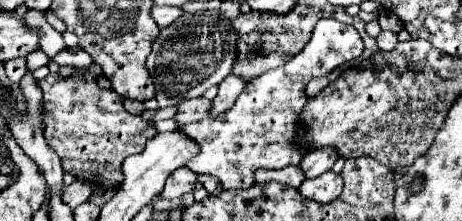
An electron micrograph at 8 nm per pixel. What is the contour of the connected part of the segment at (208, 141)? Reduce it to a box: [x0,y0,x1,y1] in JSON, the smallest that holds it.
[181,19,363,189]

